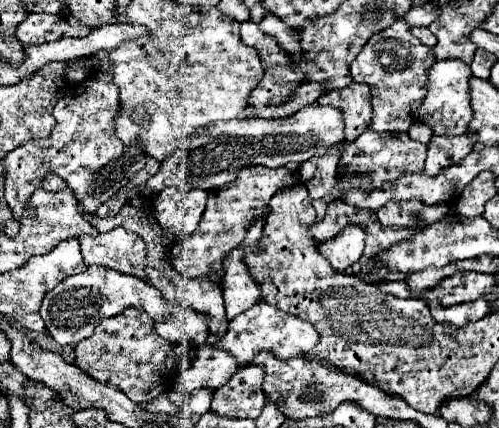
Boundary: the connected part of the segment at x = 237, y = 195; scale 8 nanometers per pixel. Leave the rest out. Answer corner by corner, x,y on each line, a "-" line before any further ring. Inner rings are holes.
253,165
247,169
241,169
237,179
233,183
225,183
219,189
211,189
207,197
207,207
203,213
203,219
199,227
185,237
177,237
177,247
173,251
173,265
185,279
195,277
209,277
209,273
217,273
223,277
223,259
225,255
235,249
247,233
247,227
251,225
253,215
263,213
263,205
277,193
281,187
291,185
291,173
285,167
269,169
263,165

